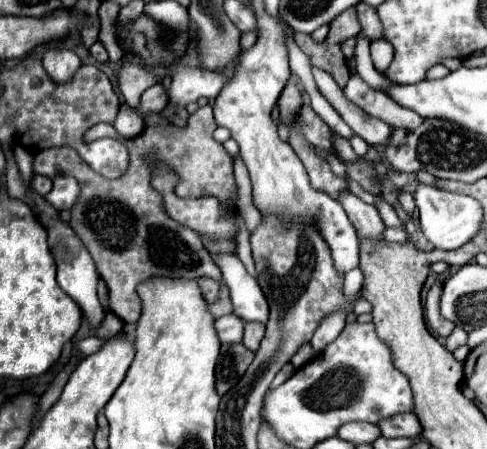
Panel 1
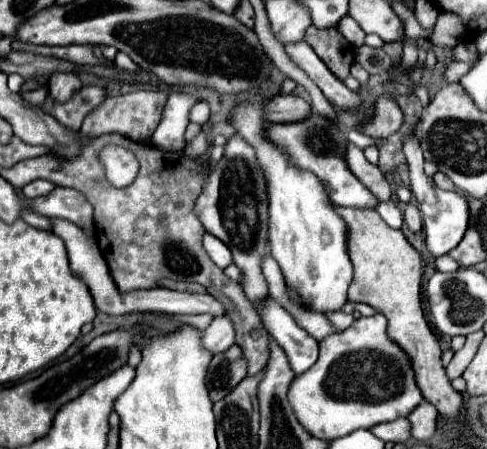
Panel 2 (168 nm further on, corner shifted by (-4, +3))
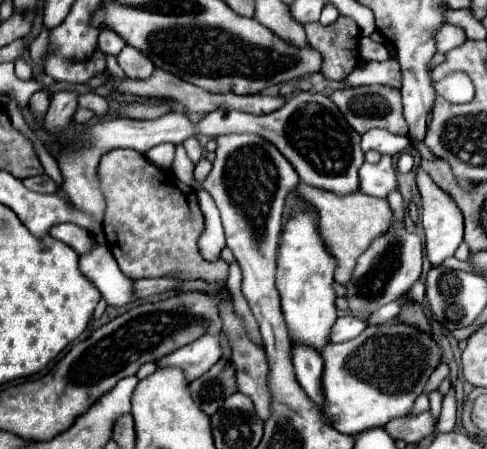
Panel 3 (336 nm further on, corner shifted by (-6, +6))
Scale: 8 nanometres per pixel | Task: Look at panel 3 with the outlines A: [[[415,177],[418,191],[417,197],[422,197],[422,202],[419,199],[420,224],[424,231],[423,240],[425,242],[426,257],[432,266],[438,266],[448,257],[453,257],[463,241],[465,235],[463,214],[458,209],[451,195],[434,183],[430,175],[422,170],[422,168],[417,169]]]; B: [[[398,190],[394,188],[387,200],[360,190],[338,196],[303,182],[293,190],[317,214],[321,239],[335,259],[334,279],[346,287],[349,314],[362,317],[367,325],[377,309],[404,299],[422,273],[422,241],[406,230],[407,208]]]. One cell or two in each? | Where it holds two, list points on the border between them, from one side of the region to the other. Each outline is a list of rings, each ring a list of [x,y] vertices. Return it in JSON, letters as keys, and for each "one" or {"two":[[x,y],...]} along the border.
{"A":"one","B":{"two":[[387,200],[392,223],[371,241],[356,260],[351,277],[345,285]]}}

